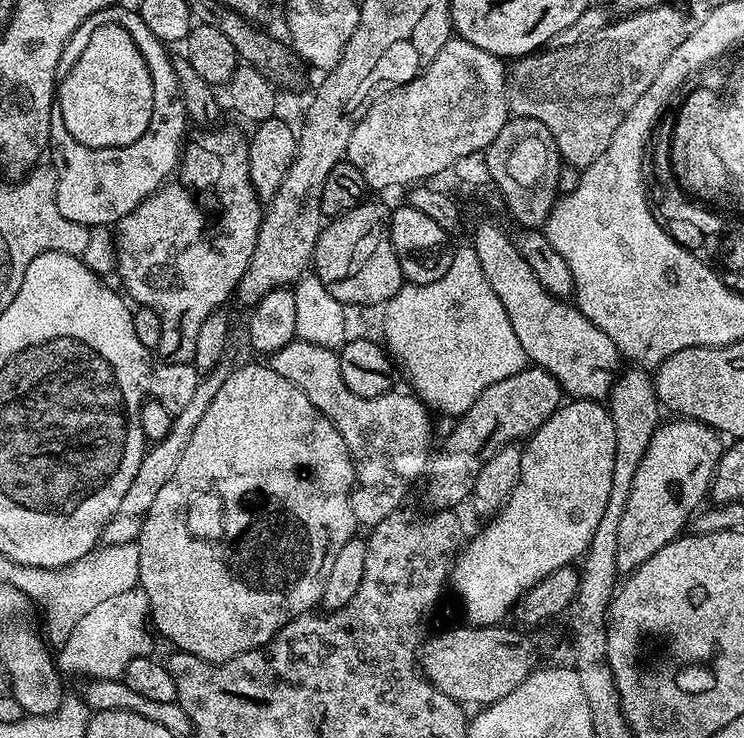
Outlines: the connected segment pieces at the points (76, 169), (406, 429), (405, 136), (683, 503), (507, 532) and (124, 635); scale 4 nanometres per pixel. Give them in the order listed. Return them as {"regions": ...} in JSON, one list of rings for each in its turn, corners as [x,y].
{"regions":[[[[113,6],[86,18],[86,22],[82,22],[82,26],[78,26],[78,30],[70,34],[70,42],[66,42],[62,58],[58,58],[57,77],[64,77],[70,72],[85,50],[91,34],[103,23],[116,23],[131,31],[133,42],[137,44],[138,50],[145,58],[146,66],[152,72],[154,108],[146,132],[132,145],[121,148],[91,149],[90,146],[84,146],[66,130],[60,112],[54,110],[50,114],[50,166],[56,172],[58,210],[62,210],[62,218],[70,218],[70,222],[78,222],[85,226],[115,226],[147,196],[153,196],[158,189],[164,187],[171,177],[168,175],[175,170],[176,163],[180,160],[184,131],[190,128],[188,111],[184,105],[182,90],[178,86],[178,74],[174,74],[173,57],[168,56],[169,49],[165,44],[154,38],[154,34],[150,34],[139,11]]],[[[302,339],[291,340],[282,350],[271,353],[270,367],[282,378],[294,382],[310,402],[327,418],[329,422],[342,434],[342,442],[350,450],[352,465],[356,471],[356,482],[352,489],[352,509],[357,525],[371,530],[382,518],[394,514],[405,503],[408,491],[416,479],[425,475],[432,448],[432,424],[428,421],[429,409],[424,402],[407,391],[393,390],[382,394],[378,398],[362,398],[342,382],[340,357],[333,349],[315,345]]],[[[453,36],[442,50],[433,53],[430,58],[429,64],[427,61],[419,75],[379,99],[350,136],[347,161],[359,170],[364,183],[373,191],[402,184],[410,186],[430,180],[430,177],[446,169],[449,171],[458,158],[489,149],[510,117],[507,67],[499,57]]],[[[672,418],[669,424],[661,423],[656,429],[650,438],[649,445],[646,446],[645,456],[637,468],[637,473],[634,474],[626,508],[622,512],[622,520],[618,525],[616,560],[620,574],[635,572],[654,554],[658,554],[662,546],[677,539],[685,531],[694,513],[705,503],[704,496],[706,500],[712,487],[712,475],[718,466],[722,451],[722,443],[720,444],[719,439],[721,440],[721,437],[716,429],[709,428],[698,420]]],[[[569,399],[531,436],[522,448],[522,470],[514,490],[499,512],[472,541],[461,547],[450,577],[451,591],[456,591],[464,616],[472,626],[496,626],[504,615],[546,574],[575,565],[594,538],[602,512],[610,496],[615,458],[614,422],[609,409],[598,400]]],[[[137,586],[123,594],[114,594],[94,606],[94,610],[89,610],[78,626],[74,626],[70,638],[59,645],[59,663],[65,673],[85,672],[92,680],[121,679],[126,666],[149,651],[152,640],[148,637],[148,628],[150,632],[150,609],[143,588]]]]}

